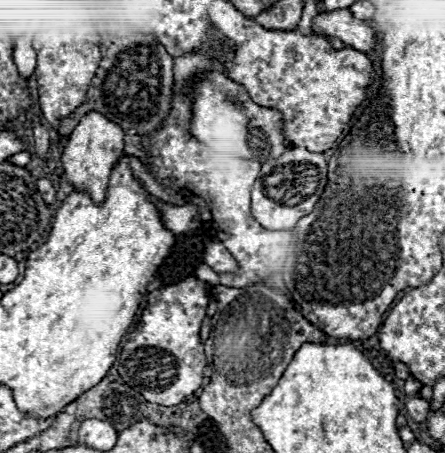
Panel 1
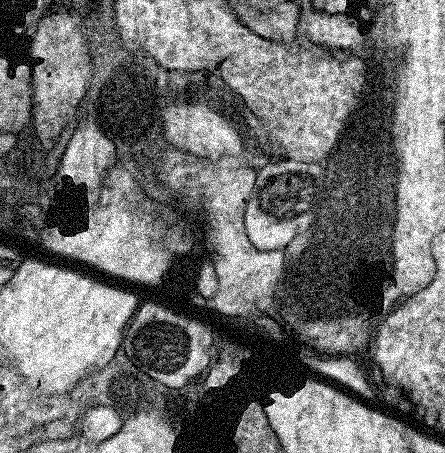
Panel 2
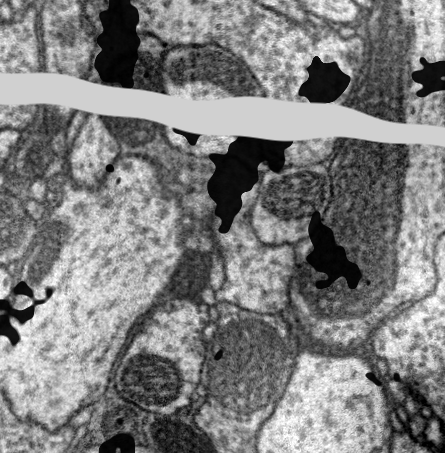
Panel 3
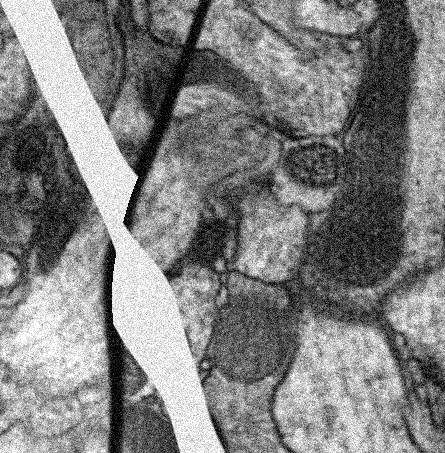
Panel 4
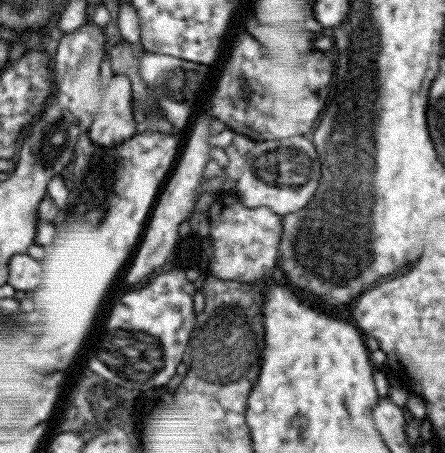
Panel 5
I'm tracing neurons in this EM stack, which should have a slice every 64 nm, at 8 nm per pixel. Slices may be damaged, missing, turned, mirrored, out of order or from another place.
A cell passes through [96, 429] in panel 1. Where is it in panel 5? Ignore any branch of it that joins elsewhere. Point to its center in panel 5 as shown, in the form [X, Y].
[65, 447]

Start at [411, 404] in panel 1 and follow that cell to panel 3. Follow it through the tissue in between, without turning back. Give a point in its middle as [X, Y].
[416, 425]

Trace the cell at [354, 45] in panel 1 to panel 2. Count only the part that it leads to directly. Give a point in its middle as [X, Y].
[337, 32]

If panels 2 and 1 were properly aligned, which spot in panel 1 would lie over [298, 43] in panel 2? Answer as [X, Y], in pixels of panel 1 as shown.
[301, 37]

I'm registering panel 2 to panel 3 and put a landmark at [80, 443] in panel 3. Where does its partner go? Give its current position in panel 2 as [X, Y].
[87, 405]

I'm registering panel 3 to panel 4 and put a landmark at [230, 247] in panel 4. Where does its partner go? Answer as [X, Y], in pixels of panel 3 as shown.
[218, 279]

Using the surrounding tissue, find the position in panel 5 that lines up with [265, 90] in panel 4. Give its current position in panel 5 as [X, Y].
[234, 92]

